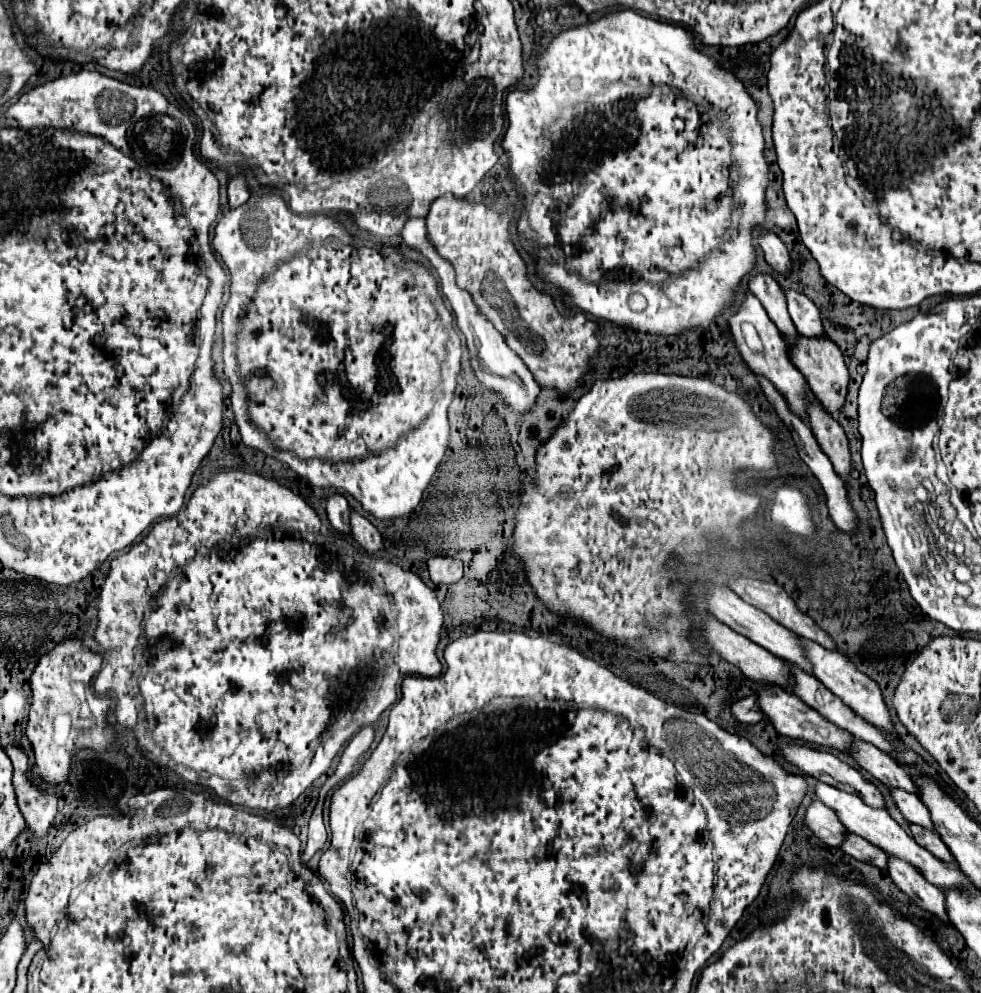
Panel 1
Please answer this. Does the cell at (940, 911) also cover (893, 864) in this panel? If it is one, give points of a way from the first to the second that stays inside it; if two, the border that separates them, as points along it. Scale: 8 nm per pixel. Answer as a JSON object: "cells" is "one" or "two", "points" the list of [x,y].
{"cells":"one","points":[[919,880]]}

